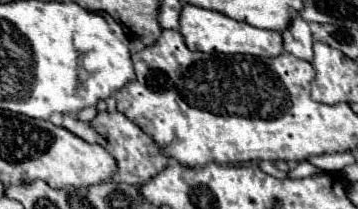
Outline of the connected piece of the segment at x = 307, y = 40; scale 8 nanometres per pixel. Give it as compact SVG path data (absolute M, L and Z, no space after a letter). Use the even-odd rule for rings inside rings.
M295 17L291 21L289 29L283 31L283 41L287 53L305 61L313 61L313 37L309 23L303 17Z

